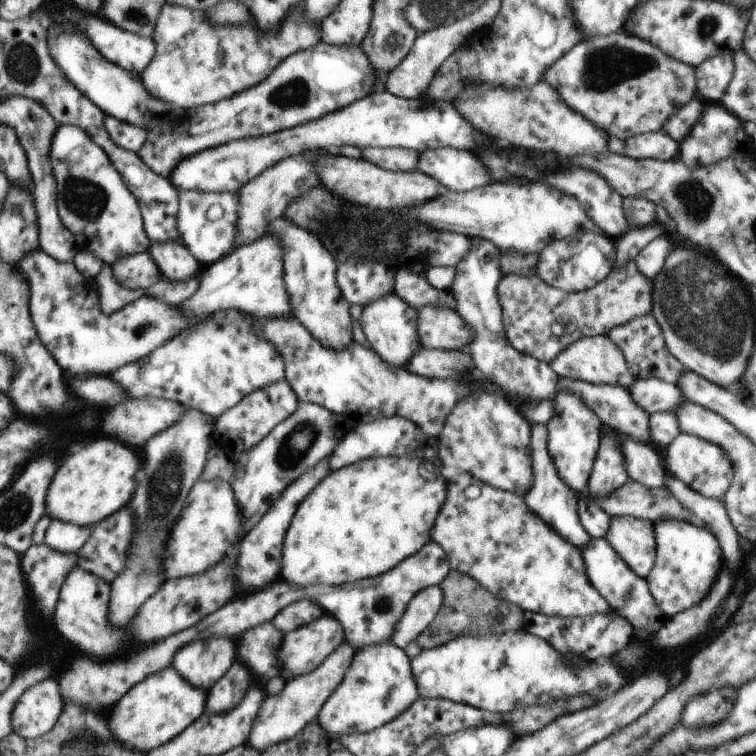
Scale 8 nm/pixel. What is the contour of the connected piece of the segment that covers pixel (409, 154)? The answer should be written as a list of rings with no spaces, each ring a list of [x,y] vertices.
[[[368,146],[360,148],[363,159],[370,161],[384,170],[392,170],[392,172],[412,172],[418,164],[419,152],[412,149],[400,147],[390,148],[374,148]]]

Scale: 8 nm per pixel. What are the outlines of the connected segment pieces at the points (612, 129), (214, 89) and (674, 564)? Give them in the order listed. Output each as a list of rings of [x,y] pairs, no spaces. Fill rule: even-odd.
[[[624,30],[606,36],[594,36],[577,44],[548,68],[544,80],[548,80],[550,86],[556,88],[564,104],[573,111],[586,120],[591,120],[592,124],[602,128],[609,137],[614,136],[624,141],[644,133],[658,132],[667,118],[697,96],[695,67],[664,54],[657,46],[626,34]]]
[[[167,2],[166,6],[163,7],[162,14],[158,17],[158,22],[160,22],[160,24],[156,24],[156,36],[154,36],[154,40],[156,40],[156,44],[160,44],[160,52],[156,52],[156,60],[150,61],[152,68],[146,68],[146,70],[140,74],[140,77],[143,78],[144,84],[148,84],[148,92],[150,92],[152,96],[156,96],[156,100],[174,104],[174,106],[178,106],[178,108],[198,108],[198,106],[202,106],[202,104],[214,104],[214,102],[218,102],[218,100],[222,100],[222,98],[228,98],[228,96],[232,96],[232,94],[236,94],[236,92],[240,92],[240,90],[244,90],[244,88],[250,88],[252,84],[258,84],[258,82],[264,80],[264,78],[278,66],[278,62],[282,62],[286,56],[316,46],[316,44],[319,43],[318,40],[320,40],[320,38],[318,38],[318,30],[321,32],[321,26],[320,28],[316,28],[316,24],[308,24],[308,20],[304,18],[302,3],[300,6],[296,6],[296,8],[292,10],[292,14],[280,24],[280,32],[276,32],[276,34],[264,34],[264,36],[260,36],[260,32],[258,32],[252,24],[246,24],[246,26],[216,26],[216,28],[214,28],[214,26],[208,24],[208,20],[204,18],[204,12],[202,12],[202,10],[190,10],[190,8],[172,4],[171,2]]]
[[[666,518],[653,523],[656,541],[656,560],[652,572],[646,576],[648,588],[656,606],[666,616],[676,616],[692,608],[710,592],[722,570],[723,552],[718,539],[697,522]]]

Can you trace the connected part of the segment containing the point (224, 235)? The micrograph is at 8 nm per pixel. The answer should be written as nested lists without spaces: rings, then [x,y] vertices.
[[[179,191],[179,240],[198,258],[209,266],[224,258],[235,249],[236,222],[238,222],[238,193]]]

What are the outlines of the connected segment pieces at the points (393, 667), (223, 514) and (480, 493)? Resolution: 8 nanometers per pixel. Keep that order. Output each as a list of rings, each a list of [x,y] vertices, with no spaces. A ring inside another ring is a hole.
[[[390,641],[364,646],[354,655],[346,676],[325,700],[316,720],[332,737],[365,733],[392,722],[402,712],[410,710],[418,697],[411,659],[404,649]]]
[[[202,480],[195,484],[187,498],[186,506],[180,513],[180,520],[172,526],[172,540],[166,548],[164,580],[202,574],[222,560],[222,550],[230,550],[244,536],[242,512],[236,504],[236,497],[229,481]]]
[[[460,472],[448,482],[448,498],[432,530],[432,540],[444,548],[451,570],[471,576],[491,594],[524,608],[524,611],[558,617],[584,617],[598,612],[610,614],[608,602],[590,584],[582,553],[558,536],[548,524],[526,512],[522,496],[496,490],[468,472]]]

